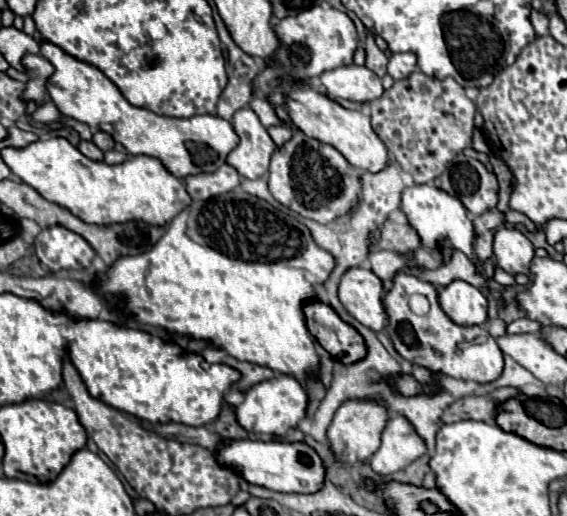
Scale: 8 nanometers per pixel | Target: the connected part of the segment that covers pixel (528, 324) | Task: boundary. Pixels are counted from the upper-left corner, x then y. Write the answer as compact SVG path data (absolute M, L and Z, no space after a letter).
M520 318L520 320L514 320L512 324L508 324L508 334L528 334L528 332L538 332L538 328L542 328L542 324L538 324L536 320Z

